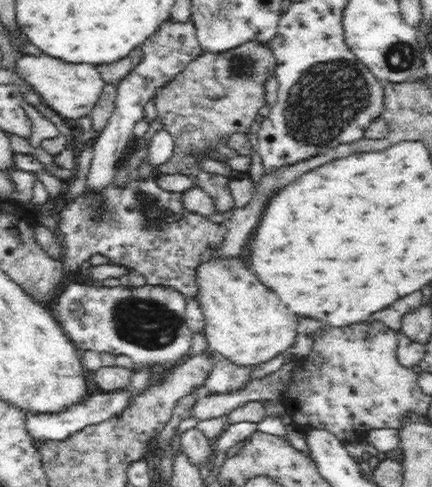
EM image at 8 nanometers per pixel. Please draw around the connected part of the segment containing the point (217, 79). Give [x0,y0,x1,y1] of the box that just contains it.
[153,42,275,213]

